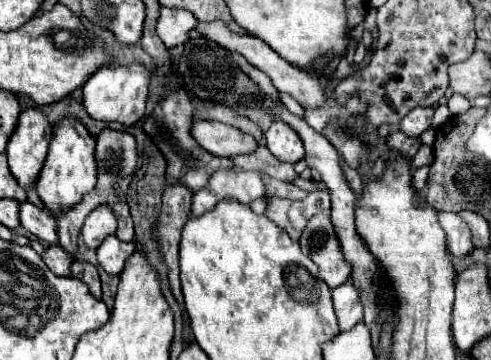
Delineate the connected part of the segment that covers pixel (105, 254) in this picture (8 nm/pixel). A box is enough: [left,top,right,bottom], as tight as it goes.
[97,235,137,275]

